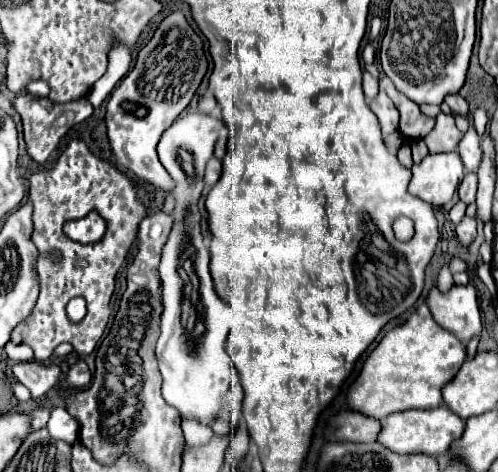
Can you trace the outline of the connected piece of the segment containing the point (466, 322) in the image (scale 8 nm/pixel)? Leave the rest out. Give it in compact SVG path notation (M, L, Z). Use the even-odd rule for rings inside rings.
M434 284L426 296L426 306L432 312L432 318L442 328L454 332L464 344L482 330L478 296L472 284L452 286L448 292L440 292Z

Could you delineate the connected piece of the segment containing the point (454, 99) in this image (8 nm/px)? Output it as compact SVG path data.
M448 94L444 98L444 102L450 106L452 114L460 114L460 116L466 116L468 114L468 102L460 94Z

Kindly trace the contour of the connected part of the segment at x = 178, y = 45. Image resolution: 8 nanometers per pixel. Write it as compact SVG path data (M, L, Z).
M180 10L172 12L162 20L150 44L138 52L136 66L112 90L106 104L108 138L120 166L128 168L140 180L146 180L160 190L174 190L176 184L166 168L160 166L156 146L164 130L168 130L180 112L190 104L206 70L208 60L200 36L192 26L188 26L186 16Z

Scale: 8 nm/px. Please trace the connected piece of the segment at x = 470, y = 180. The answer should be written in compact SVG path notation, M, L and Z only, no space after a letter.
M469 173L465 175L464 179L458 186L458 196L460 196L460 200L462 200L462 202L466 202L466 204L475 202L477 184L477 174Z

